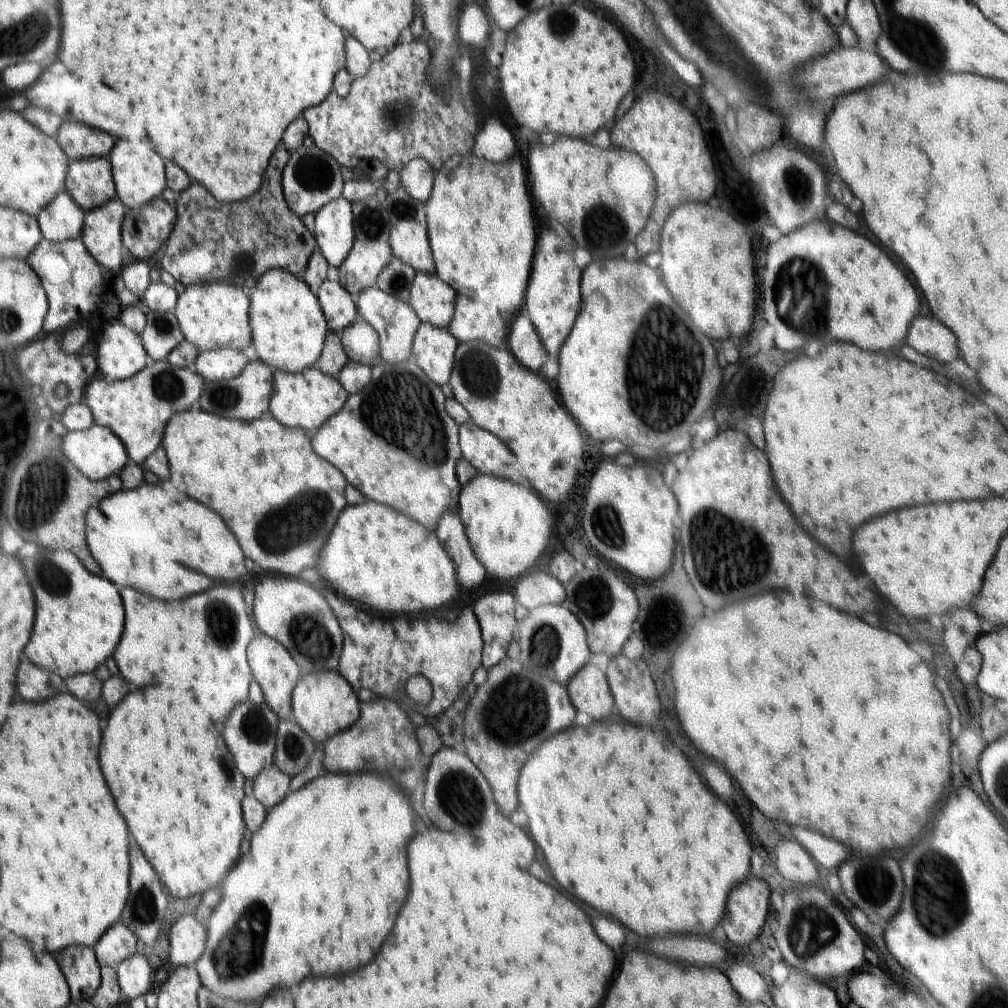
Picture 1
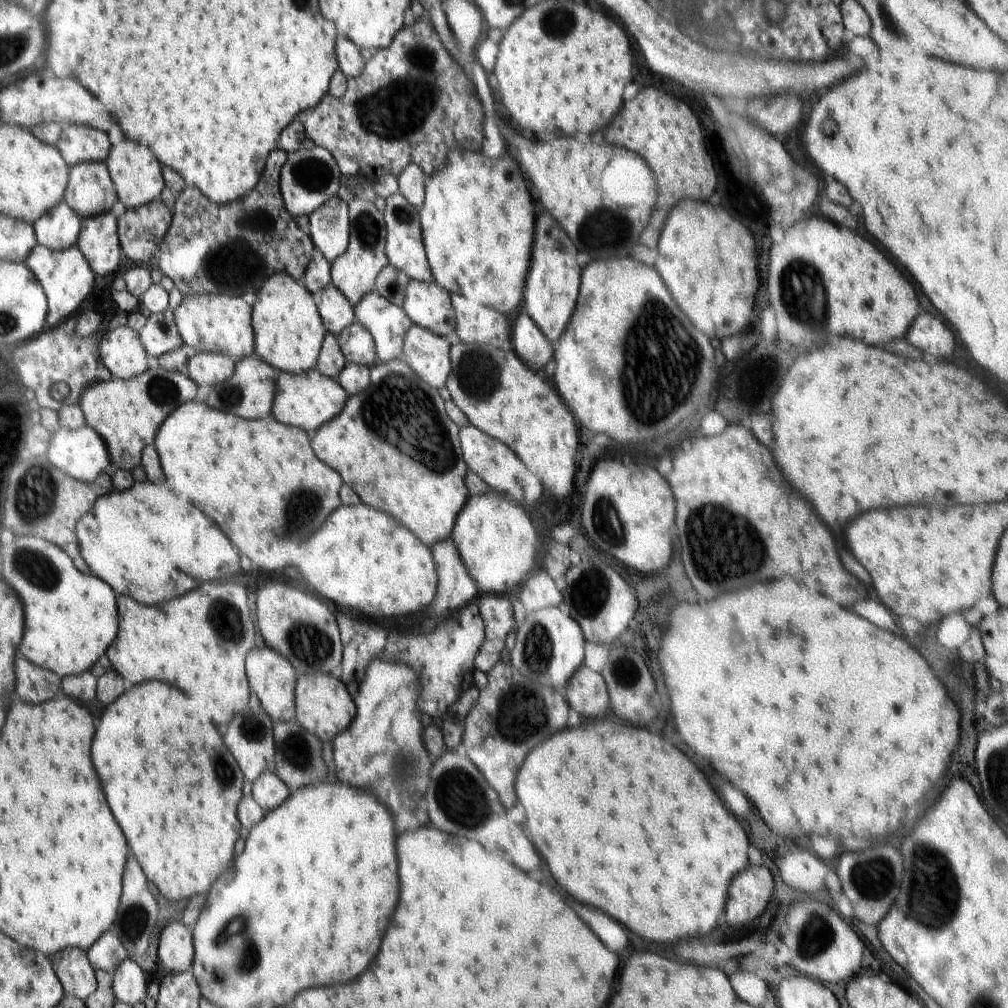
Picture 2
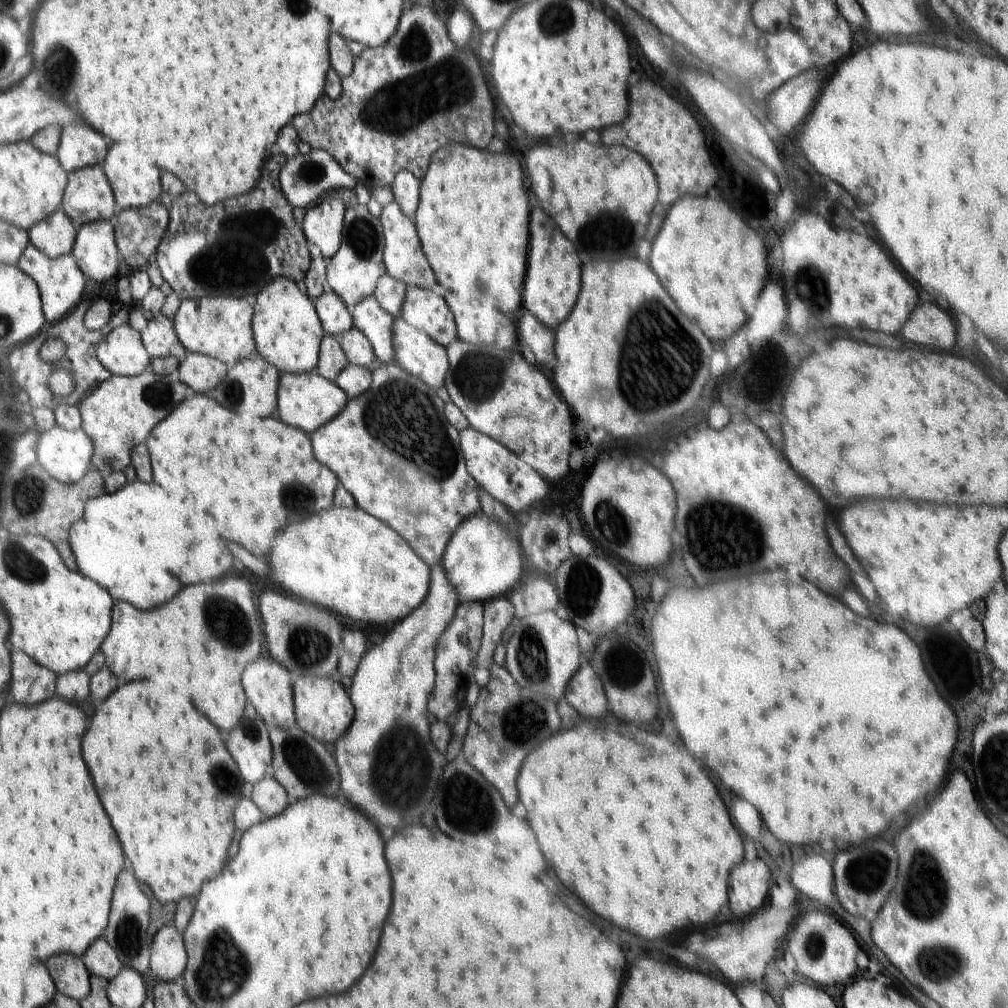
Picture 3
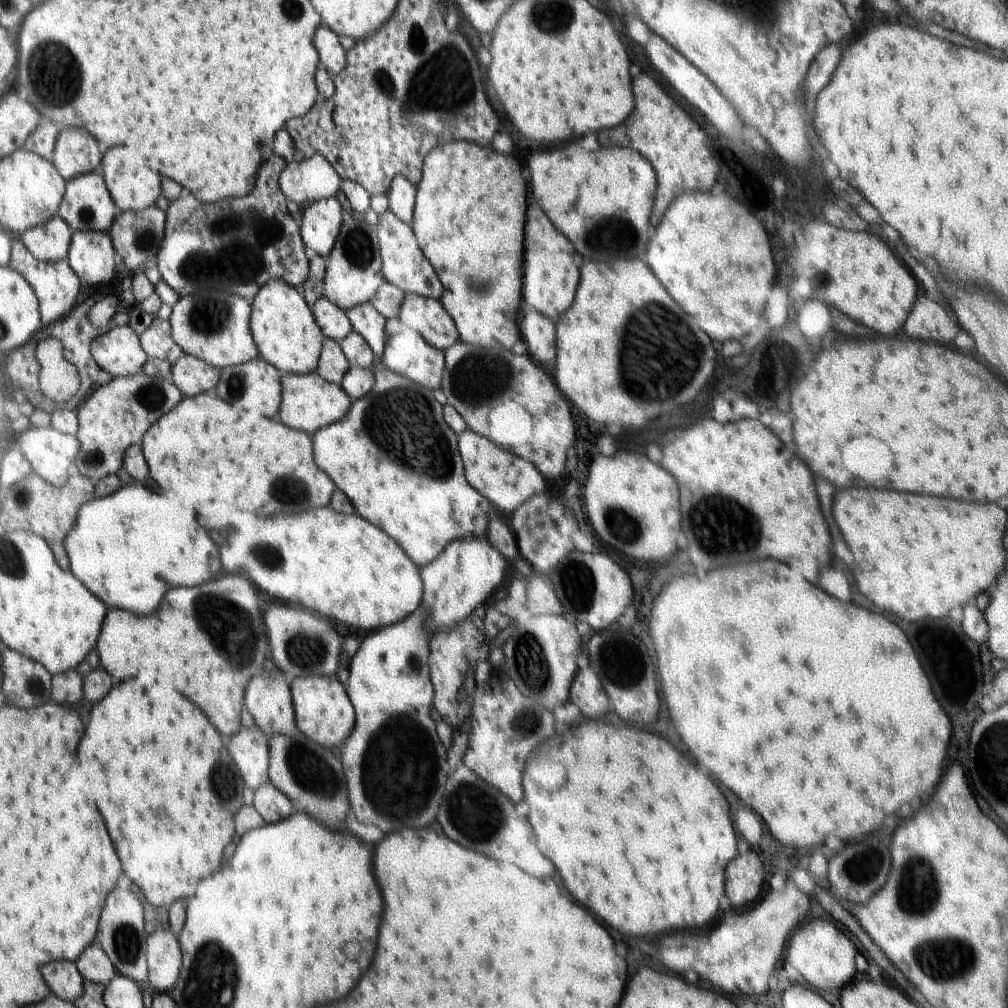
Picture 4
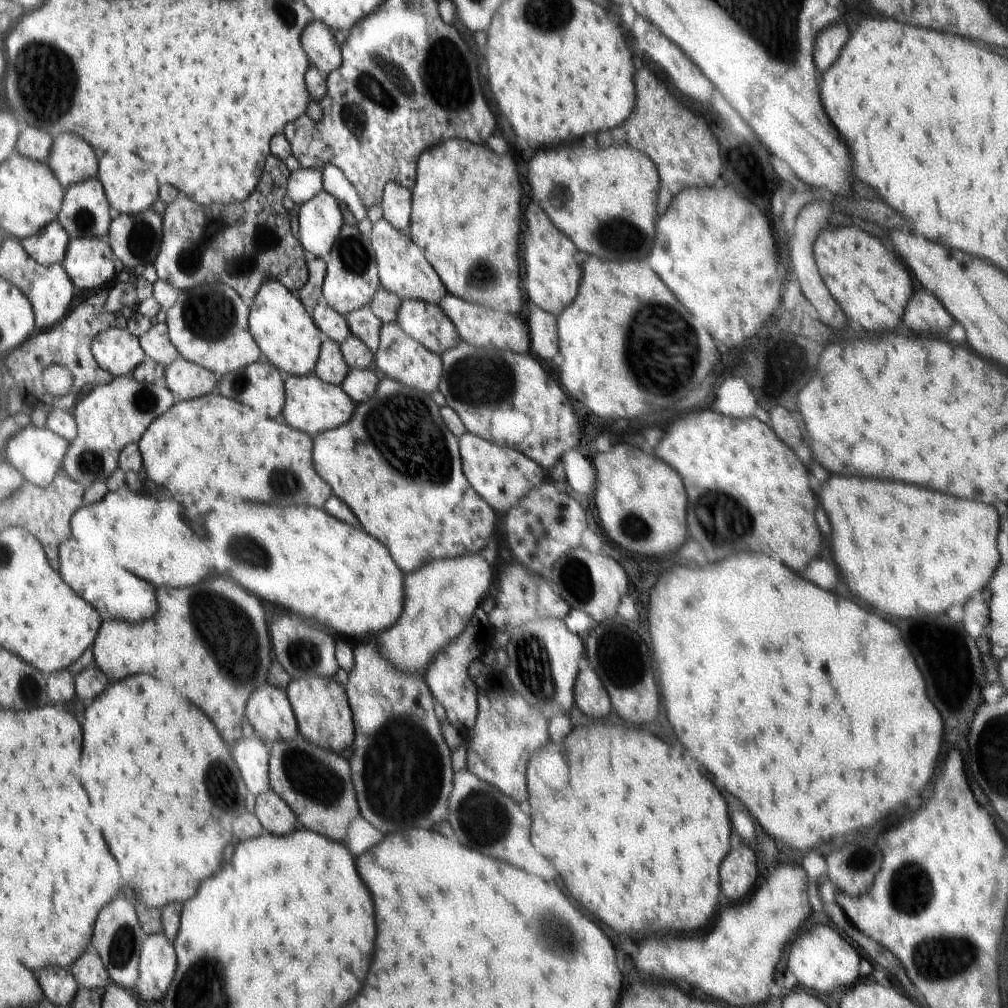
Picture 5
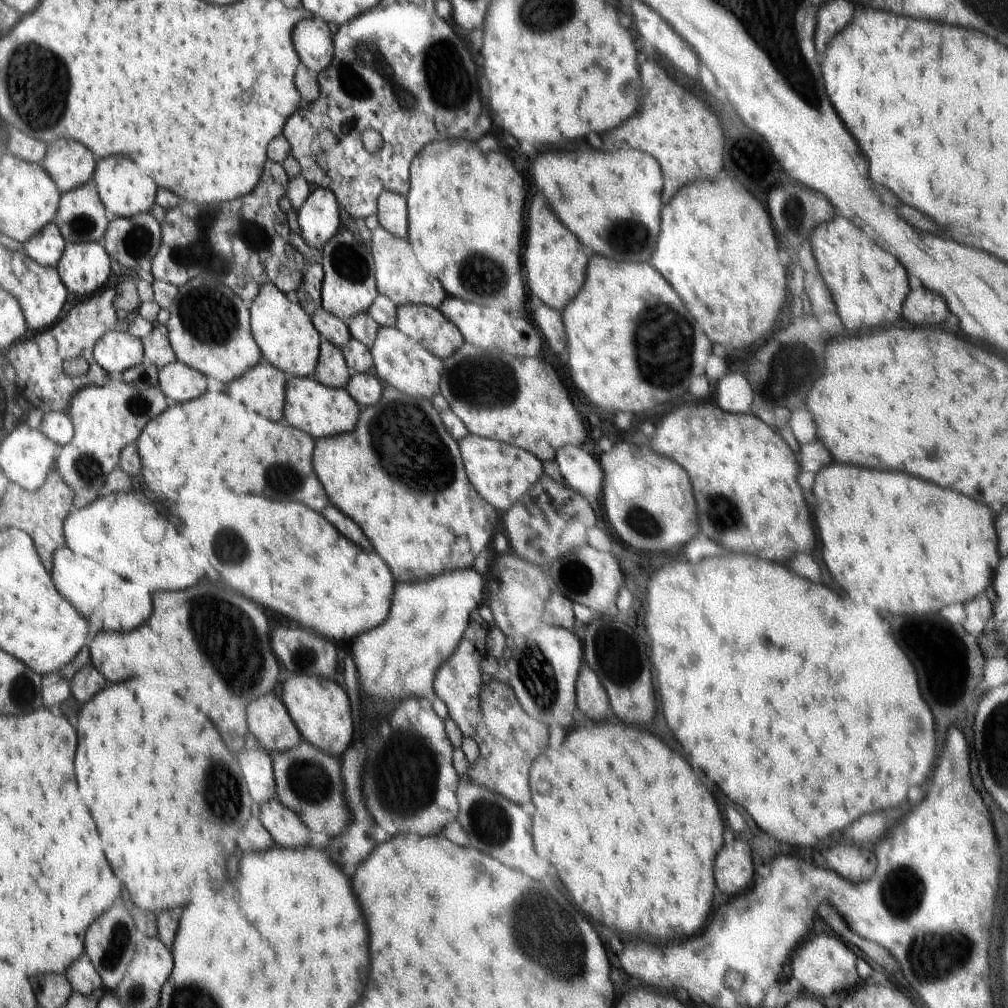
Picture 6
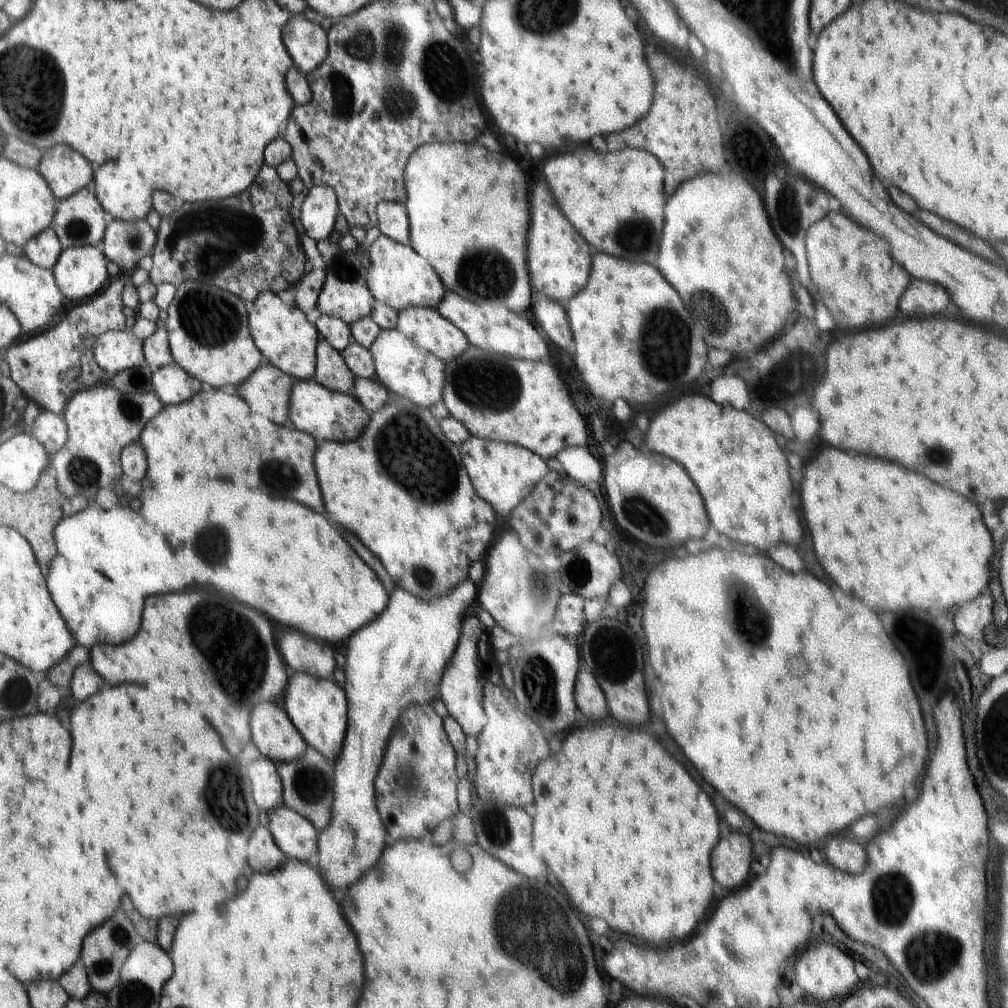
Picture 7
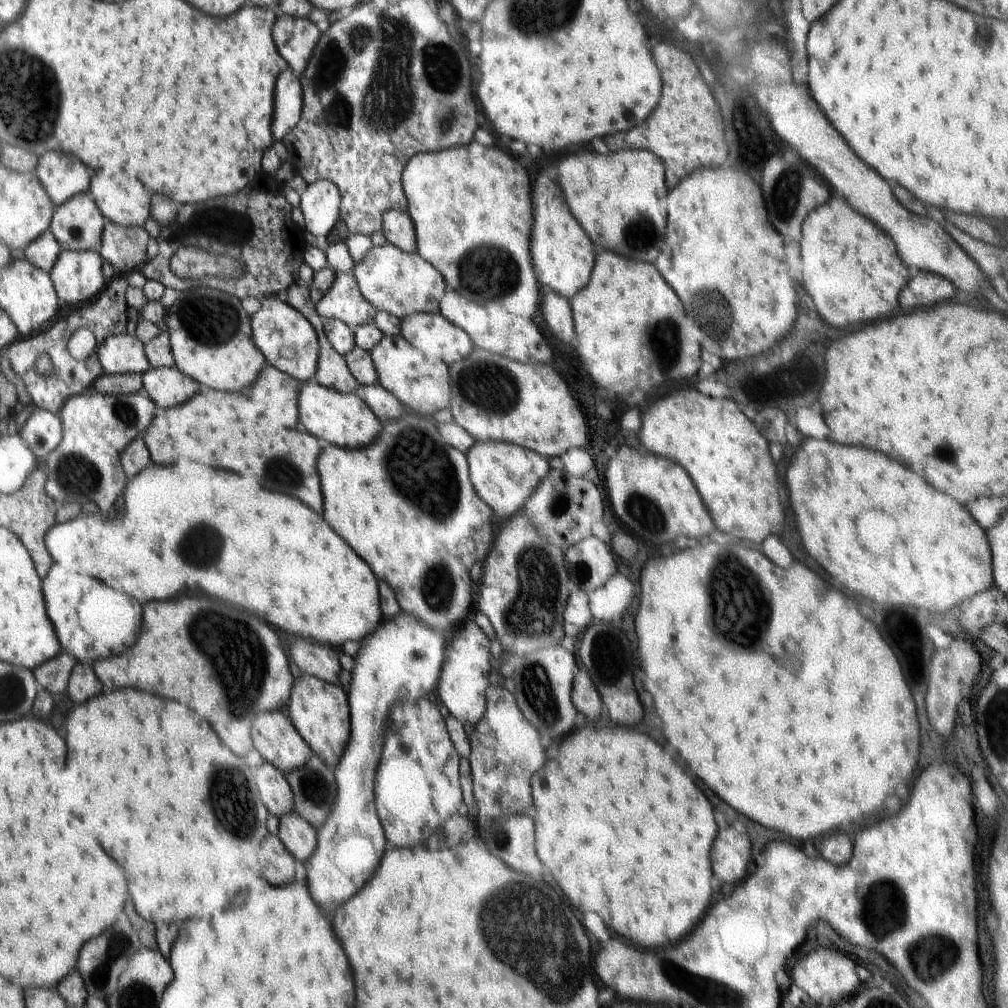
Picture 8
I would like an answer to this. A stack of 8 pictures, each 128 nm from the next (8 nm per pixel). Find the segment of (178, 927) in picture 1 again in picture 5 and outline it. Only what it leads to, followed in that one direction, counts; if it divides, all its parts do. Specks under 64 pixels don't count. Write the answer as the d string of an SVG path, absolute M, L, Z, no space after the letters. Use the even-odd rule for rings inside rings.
M164 933L151 934L142 946L142 982L132 992L140 1003L149 1005L160 1000L176 972L178 960L174 945L168 942Z

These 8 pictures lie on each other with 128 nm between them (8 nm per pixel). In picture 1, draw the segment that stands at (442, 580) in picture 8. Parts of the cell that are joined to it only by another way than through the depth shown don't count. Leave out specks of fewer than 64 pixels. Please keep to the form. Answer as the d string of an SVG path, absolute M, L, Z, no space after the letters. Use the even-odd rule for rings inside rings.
M410 359L394 364L383 361L376 362L371 366L371 379L366 385L366 388L364 388L362 392L358 392L358 394L348 395L346 404L342 407L342 410L339 410L334 416L330 416L330 418L311 435L311 445L314 452L320 458L327 460L332 466L340 470L349 484L357 488L365 496L366 500L395 508L398 512L419 522L420 526L424 526L426 530L432 530L432 532L435 532L438 526L438 520L440 520L448 510L458 510L461 485L458 483L458 479L456 479L456 464L458 464L460 458L463 456L459 447L458 424L454 422L454 419L446 410L445 398L442 390L440 390L440 386L436 386L436 384L424 374L424 371L418 366L415 360Z

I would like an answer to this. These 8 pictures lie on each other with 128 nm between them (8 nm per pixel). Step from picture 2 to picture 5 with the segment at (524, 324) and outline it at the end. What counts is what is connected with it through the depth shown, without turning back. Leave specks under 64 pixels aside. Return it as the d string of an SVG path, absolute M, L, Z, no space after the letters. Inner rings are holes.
M530 304L530 308L525 322L530 332L532 354L552 360L559 350L557 318L534 304Z

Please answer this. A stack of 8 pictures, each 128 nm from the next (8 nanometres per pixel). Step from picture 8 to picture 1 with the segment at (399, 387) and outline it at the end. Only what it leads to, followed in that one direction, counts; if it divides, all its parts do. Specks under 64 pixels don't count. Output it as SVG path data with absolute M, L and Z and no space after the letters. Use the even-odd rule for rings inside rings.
M421 323L414 334L411 359L418 363L434 384L442 386L450 380L458 344L448 329Z

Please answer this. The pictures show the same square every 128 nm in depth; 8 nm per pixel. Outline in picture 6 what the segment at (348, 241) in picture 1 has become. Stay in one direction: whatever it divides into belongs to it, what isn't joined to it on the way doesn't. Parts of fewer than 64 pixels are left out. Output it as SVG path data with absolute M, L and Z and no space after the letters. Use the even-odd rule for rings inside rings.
M327 188L312 189L297 214L298 233L310 248L321 248L340 230L340 205Z

